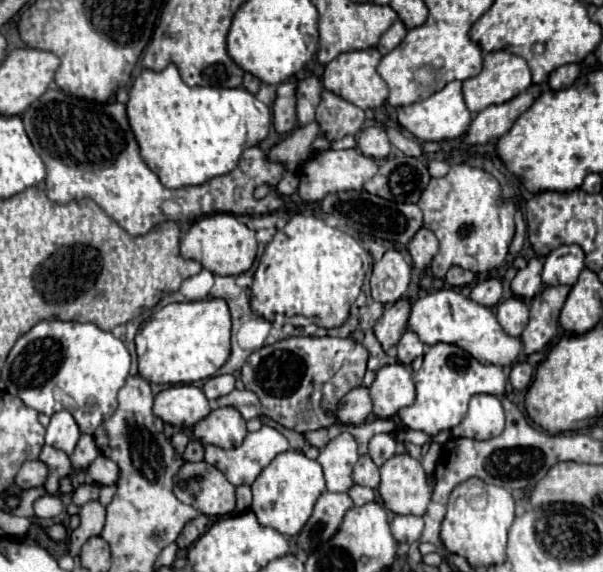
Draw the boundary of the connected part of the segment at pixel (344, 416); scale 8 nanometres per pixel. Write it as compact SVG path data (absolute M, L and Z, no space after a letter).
M355 388L349 394L345 394L339 402L339 410L337 410L337 420L341 424L351 424L351 426L359 426L367 420L367 416L371 414L371 398L369 398L369 390L367 388Z

